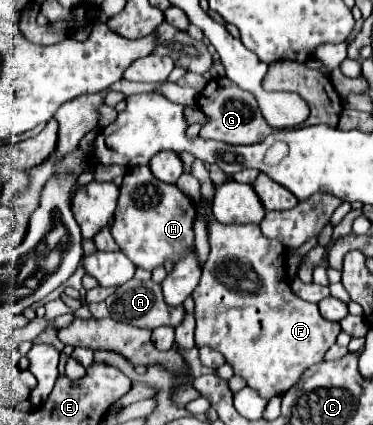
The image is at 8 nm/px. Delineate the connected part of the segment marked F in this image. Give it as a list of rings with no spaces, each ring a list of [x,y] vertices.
[[[216,219],[208,225],[210,255],[202,269],[202,279],[192,293],[196,305],[196,345],[212,347],[226,357],[234,373],[244,377],[248,387],[254,387],[262,397],[284,395],[300,375],[314,363],[324,359],[324,353],[336,343],[340,323],[326,321],[316,303],[302,301],[290,289],[286,275],[286,249],[280,241],[262,235],[258,225],[224,225]]]

